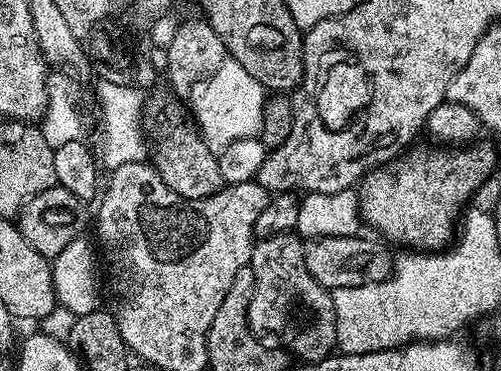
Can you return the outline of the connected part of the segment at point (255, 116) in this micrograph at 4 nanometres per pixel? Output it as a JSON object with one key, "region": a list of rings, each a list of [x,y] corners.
{"region":[[[225,58],[203,88],[197,88],[191,97],[191,119],[208,147],[219,150],[230,146],[230,142],[238,142],[238,138],[259,137],[265,99],[266,90],[258,78],[254,78],[254,74],[250,74],[237,60]]]}

